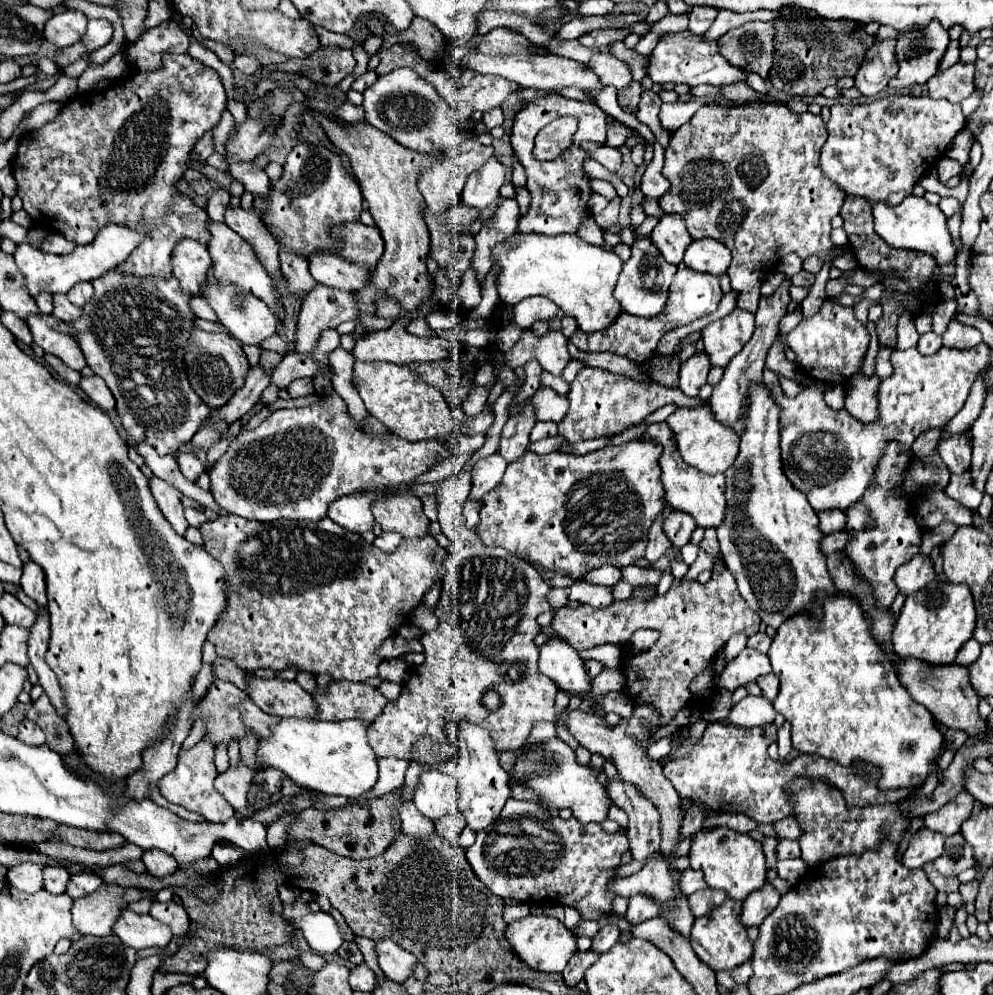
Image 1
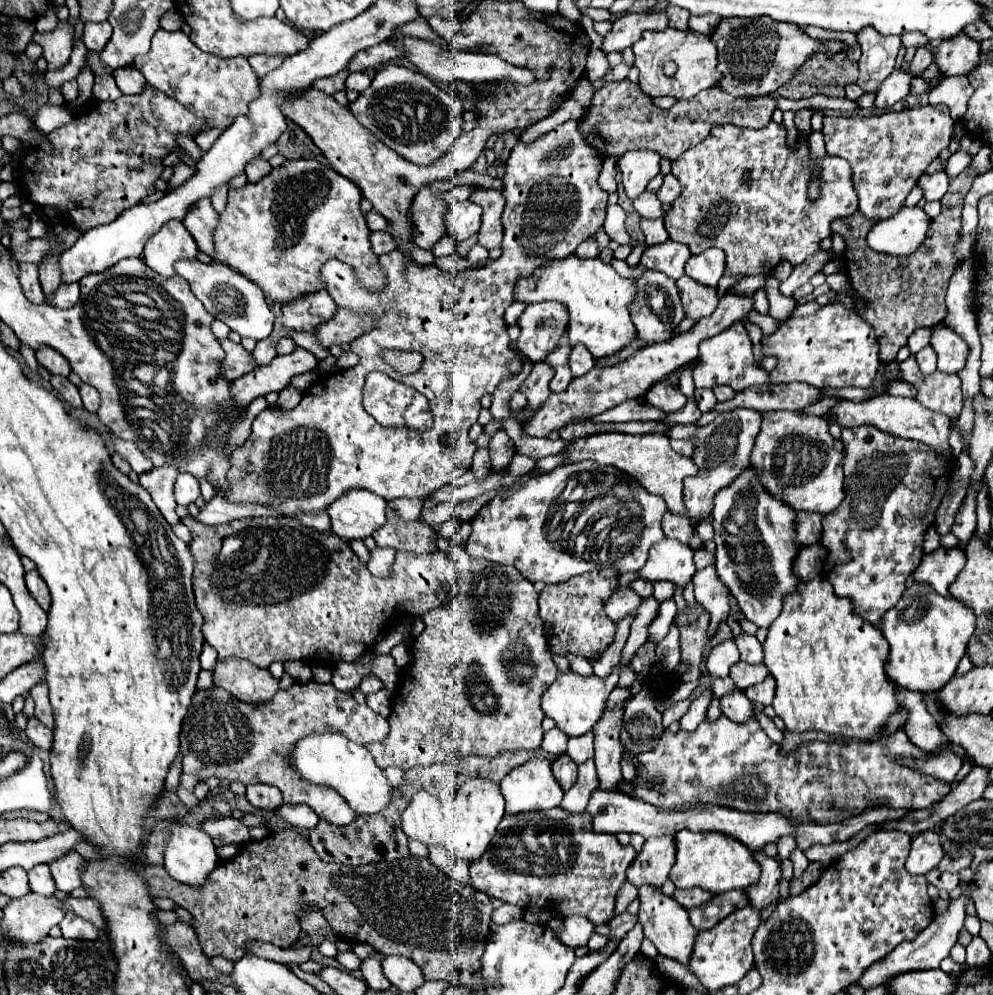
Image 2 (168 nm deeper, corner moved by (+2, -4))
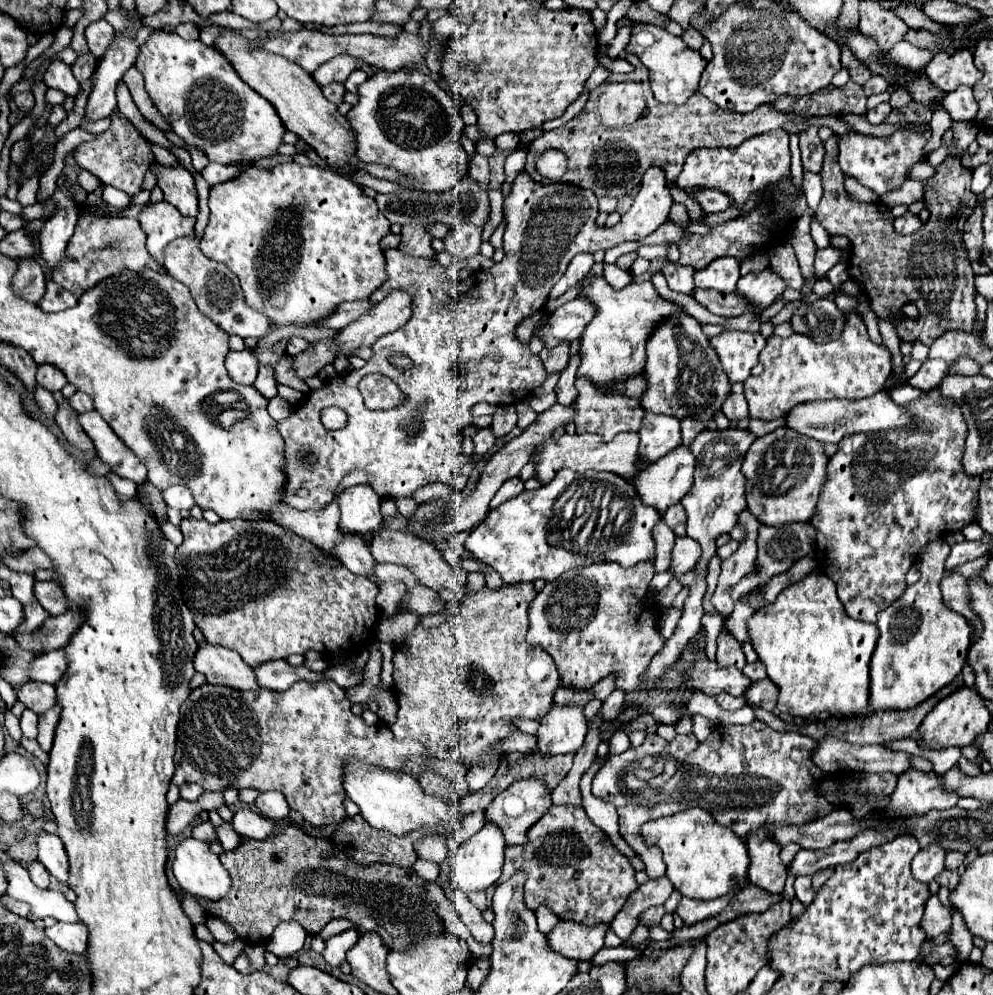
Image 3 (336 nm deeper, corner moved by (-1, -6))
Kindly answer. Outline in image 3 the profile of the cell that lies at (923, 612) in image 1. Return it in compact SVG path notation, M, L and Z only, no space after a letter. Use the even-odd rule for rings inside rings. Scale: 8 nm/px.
M943 538L921 548L915 560L921 580L909 586L897 602L877 614L879 640L869 664L869 712L915 708L937 690L951 684L965 666L971 646L971 624L943 604L939 590L949 550Z

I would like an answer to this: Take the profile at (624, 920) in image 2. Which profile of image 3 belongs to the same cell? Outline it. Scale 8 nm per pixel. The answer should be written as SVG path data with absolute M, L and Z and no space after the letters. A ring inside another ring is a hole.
M655 906L655 908L649 908L649 910L641 916L641 924L647 924L647 926L657 926L665 914L667 914L665 906Z

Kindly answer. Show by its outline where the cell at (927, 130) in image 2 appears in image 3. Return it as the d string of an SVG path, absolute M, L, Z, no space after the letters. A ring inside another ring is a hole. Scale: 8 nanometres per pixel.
M899 130L891 138L875 138L875 136L863 136L863 134L845 134L839 142L839 164L841 170L847 176L853 176L859 184L865 184L871 188L877 196L887 194L889 190L899 188L907 178L909 168L925 160L923 158L923 146L931 138L931 130L927 132L913 132L913 130Z

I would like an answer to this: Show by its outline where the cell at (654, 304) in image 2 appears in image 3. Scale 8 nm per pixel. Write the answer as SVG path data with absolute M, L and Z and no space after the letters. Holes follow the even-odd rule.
M689 314L673 316L655 328L653 336L647 342L647 364L645 364L643 376L647 382L647 388L641 396L643 410L653 412L653 414L667 414L667 416L673 416L679 420L683 420L683 418L695 418L699 422L713 420L715 414L721 410L725 398L731 392L729 376L725 376L725 372L723 372L721 362L717 360L717 352L713 352L709 338L701 330L701 324Z

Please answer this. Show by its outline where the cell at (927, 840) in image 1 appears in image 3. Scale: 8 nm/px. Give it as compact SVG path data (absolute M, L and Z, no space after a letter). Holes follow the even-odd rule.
M931 844L929 848L919 850L919 854L913 858L913 864L911 864L913 866L913 876L919 882L929 884L945 868L943 862L945 862L945 850L937 848L937 844Z

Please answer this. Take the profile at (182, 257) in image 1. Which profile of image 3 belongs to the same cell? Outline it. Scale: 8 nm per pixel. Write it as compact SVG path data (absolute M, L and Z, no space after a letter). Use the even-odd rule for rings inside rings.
M169 202L149 204L139 214L139 224L143 232L147 234L147 250L149 254L163 264L163 248L179 238L179 236L191 236L195 218L193 216L181 216L177 208Z

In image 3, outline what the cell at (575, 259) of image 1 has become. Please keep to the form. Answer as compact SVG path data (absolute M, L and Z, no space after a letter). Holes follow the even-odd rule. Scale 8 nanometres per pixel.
M593 278L579 298L587 298L597 306L597 316L581 336L581 366L579 376L585 376L599 388L609 388L617 382L633 378L645 368L645 344L655 326L669 316L681 314L683 308L675 302L663 300L651 282L629 284L623 290L613 290L605 278Z

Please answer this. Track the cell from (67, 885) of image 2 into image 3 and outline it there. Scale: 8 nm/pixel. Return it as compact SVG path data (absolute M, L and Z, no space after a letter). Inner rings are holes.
M37 830L37 860L55 876L59 882L67 882L69 878L69 860L63 848L63 842L57 834L49 834L45 830Z

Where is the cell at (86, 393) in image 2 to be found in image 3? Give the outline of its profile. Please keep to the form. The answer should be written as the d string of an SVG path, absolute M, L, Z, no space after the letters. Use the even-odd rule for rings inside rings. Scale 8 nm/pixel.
M75 392L75 394L69 398L69 404L71 404L71 406L75 408L75 412L79 412L79 414L93 410L93 400L91 400L85 392Z

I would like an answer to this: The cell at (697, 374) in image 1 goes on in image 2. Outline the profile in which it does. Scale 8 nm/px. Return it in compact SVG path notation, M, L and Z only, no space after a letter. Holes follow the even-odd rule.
M688 398L686 406L680 408L678 412L668 414L668 418L666 418L664 422L670 424L670 426L672 426L672 424L694 424L696 420L700 420L700 416L702 416L702 412L698 410L698 402L692 400L692 398Z

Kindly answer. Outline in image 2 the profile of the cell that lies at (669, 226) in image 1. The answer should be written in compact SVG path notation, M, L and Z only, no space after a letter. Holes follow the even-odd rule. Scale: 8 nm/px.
M666 240L662 244L648 246L640 258L640 264L652 270L660 270L666 276L678 280L684 274L684 264L688 258L690 258L690 250L686 250L686 246L674 240Z

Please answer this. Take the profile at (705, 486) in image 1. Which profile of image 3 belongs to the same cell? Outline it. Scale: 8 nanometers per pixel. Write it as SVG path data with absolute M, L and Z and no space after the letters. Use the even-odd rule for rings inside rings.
M623 432L617 434L611 442L603 442L599 436L595 434L563 434L561 438L549 436L549 440L545 440L545 444L539 444L537 450L533 450L531 460L537 464L535 466L535 478L539 480L539 484L549 484L549 480L553 480L553 476L557 476L557 472L561 468L569 468L573 472L587 472L587 470L607 470L607 472L615 472L627 480L633 480L633 476L637 476L637 446L639 446L639 434L637 432Z

